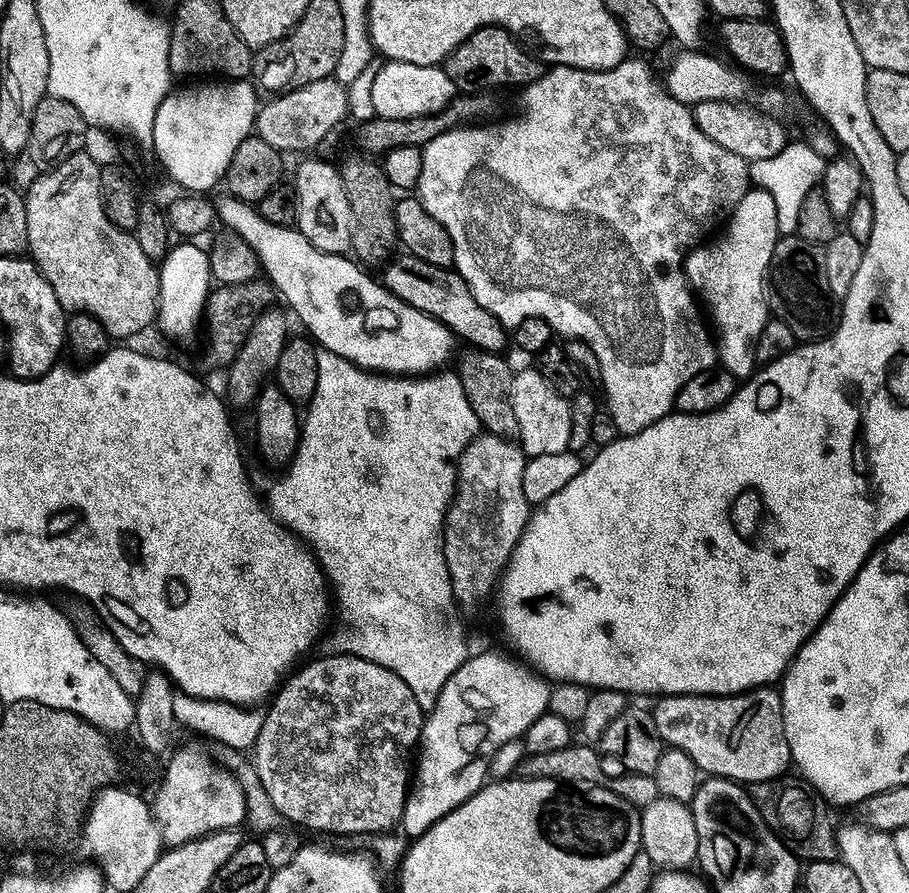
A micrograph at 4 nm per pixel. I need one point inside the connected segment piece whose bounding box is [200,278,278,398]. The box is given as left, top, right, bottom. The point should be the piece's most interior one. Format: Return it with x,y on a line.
231,310

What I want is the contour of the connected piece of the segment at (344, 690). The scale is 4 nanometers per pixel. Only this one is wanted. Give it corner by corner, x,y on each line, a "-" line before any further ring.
324,654
321,660
312,660
305,668
299,668
287,677
288,685
284,684
275,693
276,701
266,708
261,732
254,747
254,767
270,802
285,821
293,820
294,823
301,824
304,828
313,828
316,832
337,832
340,836
368,836
371,832
388,832
392,827
396,828
401,823
404,804
408,801
410,761
413,759
414,749
420,743
420,732
424,729
426,719
425,709
420,709
420,700
416,697
417,689
404,682
397,672
391,672
389,668
383,668
373,660
361,656

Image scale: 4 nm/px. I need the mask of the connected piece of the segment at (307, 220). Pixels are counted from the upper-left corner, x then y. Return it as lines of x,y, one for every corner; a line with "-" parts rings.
304,160
296,168
295,227
310,243
323,252
347,253
352,246
352,210
340,169
324,160

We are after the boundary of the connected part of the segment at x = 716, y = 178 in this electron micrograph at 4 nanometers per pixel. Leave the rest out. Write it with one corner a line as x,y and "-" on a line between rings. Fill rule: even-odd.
634,56
608,71
553,65
534,82
525,85
521,92
520,104
523,108
520,117
484,128
461,126
442,133
423,146
418,198
430,215
446,226
454,246
455,271
470,286
470,292
482,310
494,314
494,318
498,318
498,322
508,330
515,330
531,316
542,318
553,333
560,335
561,332
561,337
581,340
590,346
601,363
602,392
608,395
606,410
614,418
614,426
618,426
621,436
633,436
669,415
675,409
678,390
682,390
694,374
702,374
702,370
717,363
717,345
684,278
682,265
693,247
707,237
704,235
711,228
719,229
748,193
749,161
738,158
738,154
730,154
730,150
722,150
718,142
702,134
689,105
674,99
661,83
658,84
649,66
642,60
634,59

